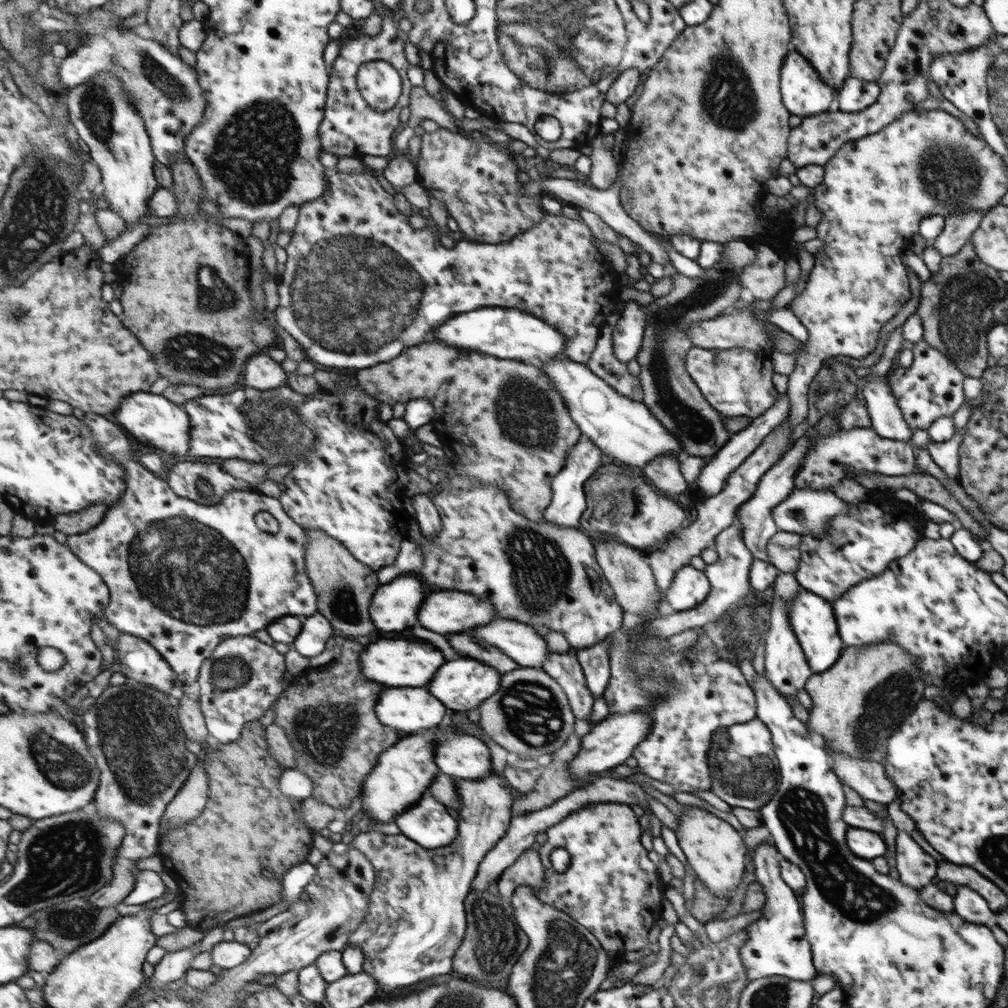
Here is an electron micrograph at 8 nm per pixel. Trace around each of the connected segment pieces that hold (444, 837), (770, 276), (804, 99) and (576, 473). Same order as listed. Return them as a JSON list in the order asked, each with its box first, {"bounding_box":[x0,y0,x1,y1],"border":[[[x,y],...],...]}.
[{"bounding_box":[395,795,458,850],"border":[[[429,795],[398,815],[395,822],[403,836],[428,850],[449,847],[458,835],[454,814]]]},{"bounding_box":[738,242,786,301],"border":[[[768,242],[757,248],[756,258],[738,277],[748,298],[770,301],[786,285],[786,260]]]},{"bounding_box":[782,51,834,117],"border":[[[798,51],[789,52],[782,71],[782,92],[786,108],[801,117],[828,111],[834,89],[820,80],[816,69]]]},{"bounding_box":[544,436,603,527],"border":[[[582,436],[582,442],[573,447],[571,454],[568,456],[568,462],[564,470],[557,476],[554,476],[552,482],[553,500],[545,511],[544,518],[555,525],[564,525],[564,527],[580,527],[580,517],[586,510],[586,495],[583,487],[586,480],[592,476],[597,468],[601,465],[600,460],[603,458],[602,449],[598,449],[596,443]]]}]

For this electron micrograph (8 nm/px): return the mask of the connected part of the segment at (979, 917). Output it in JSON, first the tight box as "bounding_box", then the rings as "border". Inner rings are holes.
{"bounding_box":[953,886,995,925],"border":[[[960,886],[953,891],[953,910],[965,921],[979,925],[987,925],[995,914],[980,893],[966,886]]]}

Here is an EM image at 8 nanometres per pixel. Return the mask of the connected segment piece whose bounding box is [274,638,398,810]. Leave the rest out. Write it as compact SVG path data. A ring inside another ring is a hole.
M348 638L343 643L344 652L338 662L330 668L307 668L296 675L293 685L275 705L275 724L286 731L289 740L297 751L297 769L310 775L314 780L314 798L318 798L336 809L352 806L354 800L361 796L366 779L380 762L381 755L393 744L398 742L398 734L392 728L378 722L376 704L380 700L380 686L370 682L362 669L361 656L366 646L358 640Z

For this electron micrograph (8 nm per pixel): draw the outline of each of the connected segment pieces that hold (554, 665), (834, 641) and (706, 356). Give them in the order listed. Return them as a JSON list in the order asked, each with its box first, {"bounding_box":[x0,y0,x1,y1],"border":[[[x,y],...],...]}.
[{"bounding_box":[541,650,594,726],"border":[[[571,650],[567,653],[551,652],[541,669],[546,671],[548,676],[552,676],[563,689],[575,718],[583,719],[592,726],[588,715],[590,715],[594,698],[586,687],[586,678],[577,659],[577,653]]]},{"bounding_box":[788,588,846,674],"border":[[[800,588],[798,593],[788,601],[788,614],[790,614],[788,615],[790,626],[800,642],[811,670],[818,674],[835,666],[846,646],[841,638],[832,602],[818,596],[817,593]]]},{"bounding_box":[686,346,780,419],"border":[[[692,346],[686,367],[702,395],[721,416],[748,416],[753,419],[766,414],[780,399],[772,384],[772,364],[766,356],[769,354],[749,352],[748,349],[717,350]]]}]

